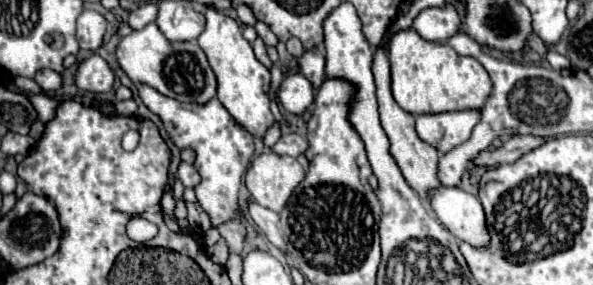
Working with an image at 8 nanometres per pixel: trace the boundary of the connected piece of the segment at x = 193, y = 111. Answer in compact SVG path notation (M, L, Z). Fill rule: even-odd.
M140 84L138 88L142 102L150 112L160 116L168 138L178 146L178 120L184 122L184 146L194 150L194 168L200 174L200 186L196 186L198 204L210 216L214 228L232 220L238 214L238 190L242 182L242 174L246 172L250 158L254 154L254 140L246 134L228 114L228 110L220 104L218 98L208 100L206 104L182 104L174 98L162 96L158 90Z

